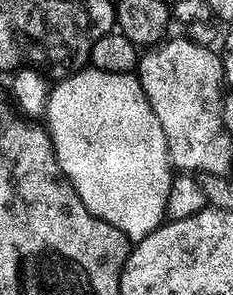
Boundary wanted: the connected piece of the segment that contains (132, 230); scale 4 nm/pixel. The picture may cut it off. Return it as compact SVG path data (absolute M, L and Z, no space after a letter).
M87 66L71 76L61 77L55 84L58 85L49 89L46 98L44 127L50 134L62 176L92 215L116 226L131 242L143 240L164 223L172 165L164 130L137 75L108 74Z

